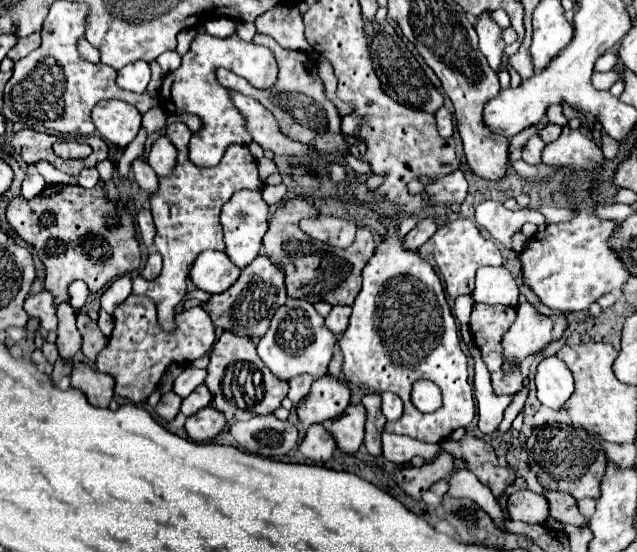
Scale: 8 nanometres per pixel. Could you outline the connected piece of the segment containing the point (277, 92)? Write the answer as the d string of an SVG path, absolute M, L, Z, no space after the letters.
M262 34L254 36L254 43L270 48L272 54L276 56L276 62L278 62L276 84L272 88L258 90L232 72L216 72L218 82L228 90L238 90L244 96L256 98L264 108L268 108L274 114L274 118L280 126L280 132L284 136L298 140L298 142L304 142L304 144L308 144L308 146L312 146L320 152L326 152L326 154L332 154L332 156L338 156L338 158L344 160L346 154L350 154L352 144L348 144L346 136L342 134L340 112L336 110L336 106L324 94L324 84L320 82L320 76L318 76L318 70L316 70L316 60L302 54L302 52L284 50L272 38L262 36Z

